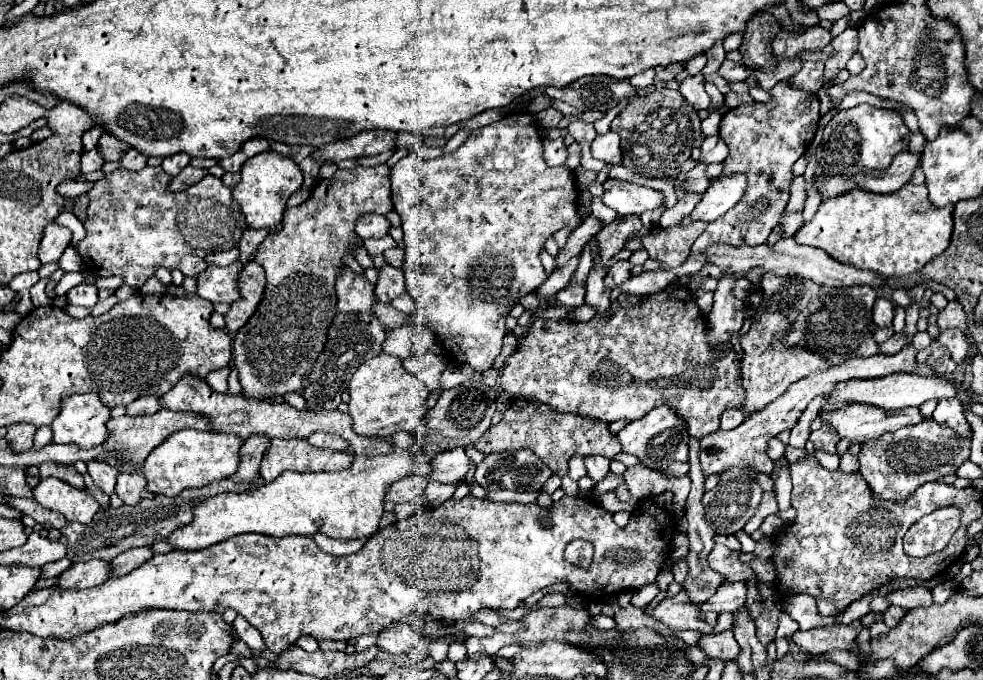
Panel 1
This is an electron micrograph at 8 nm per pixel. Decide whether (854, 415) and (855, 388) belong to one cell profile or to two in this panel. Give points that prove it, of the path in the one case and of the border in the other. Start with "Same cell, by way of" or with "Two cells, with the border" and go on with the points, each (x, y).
Two cells, with the border (823, 410), (840, 410), (843, 406), (849, 406), (849, 404), (881, 407), (890, 411), (905, 409), (911, 406), (919, 407)

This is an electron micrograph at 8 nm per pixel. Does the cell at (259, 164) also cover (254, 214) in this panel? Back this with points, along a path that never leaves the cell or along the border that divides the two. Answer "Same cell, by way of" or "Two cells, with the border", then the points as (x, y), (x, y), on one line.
Same cell, by way of (263, 198)

